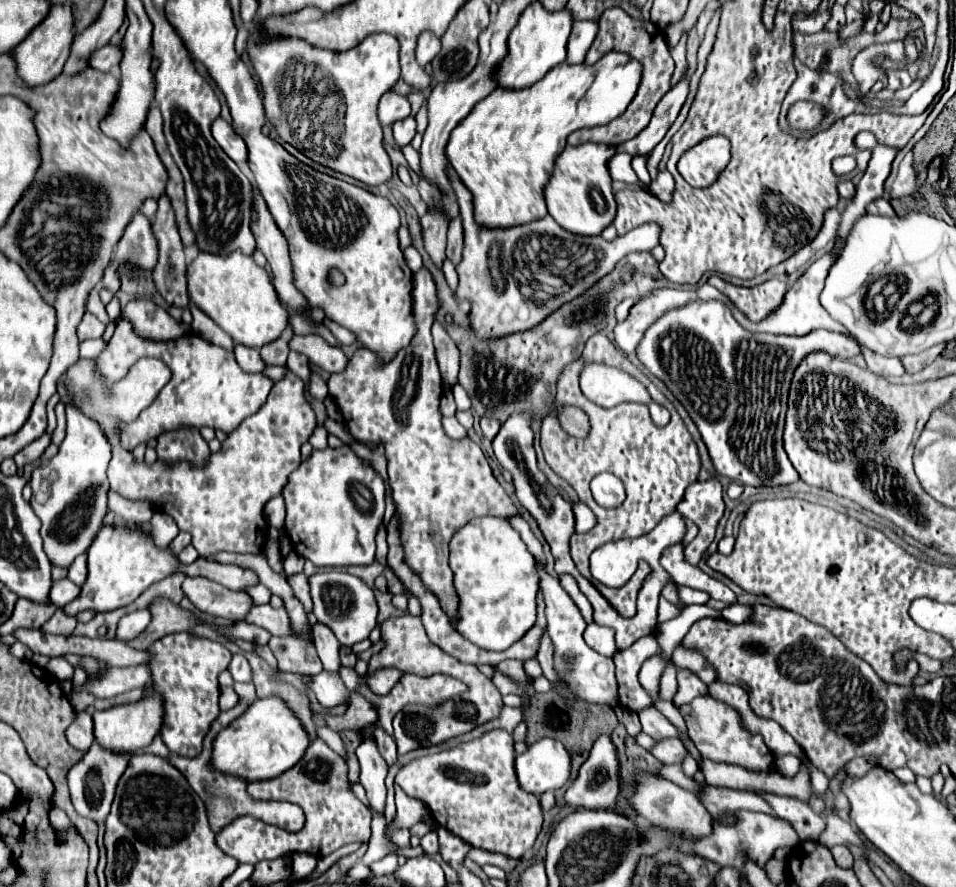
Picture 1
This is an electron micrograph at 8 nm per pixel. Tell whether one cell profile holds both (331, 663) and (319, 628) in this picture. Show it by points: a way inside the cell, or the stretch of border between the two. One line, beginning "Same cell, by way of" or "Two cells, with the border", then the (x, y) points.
Same cell, by way of (328, 646)

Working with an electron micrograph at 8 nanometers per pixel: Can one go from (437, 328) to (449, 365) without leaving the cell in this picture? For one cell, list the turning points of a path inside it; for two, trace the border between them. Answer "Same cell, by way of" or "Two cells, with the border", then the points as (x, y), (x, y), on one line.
Same cell, by way of (450, 347)

